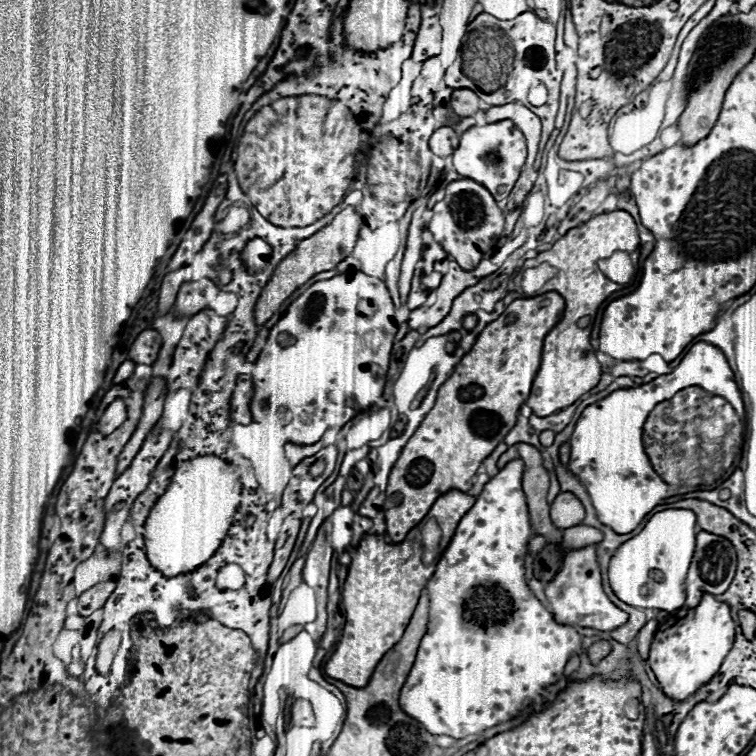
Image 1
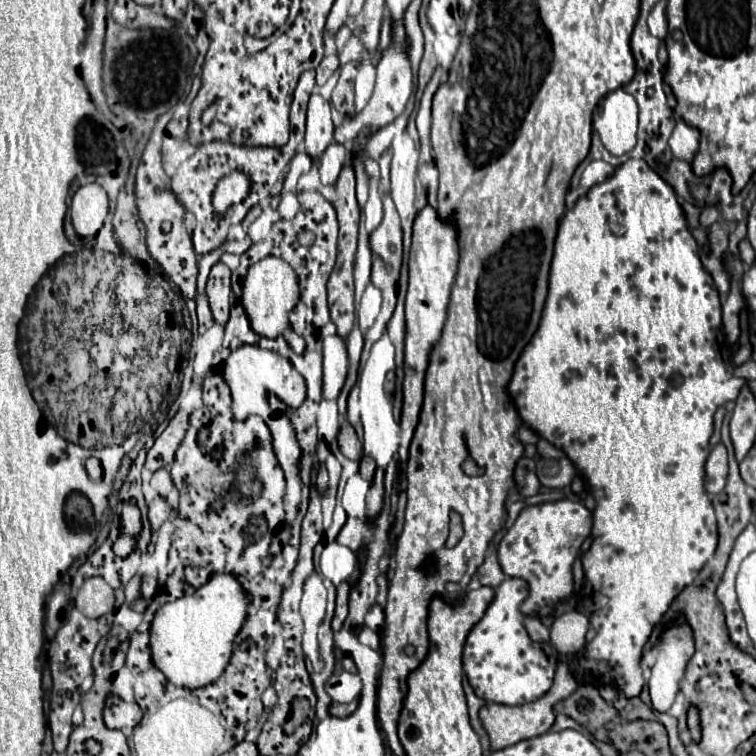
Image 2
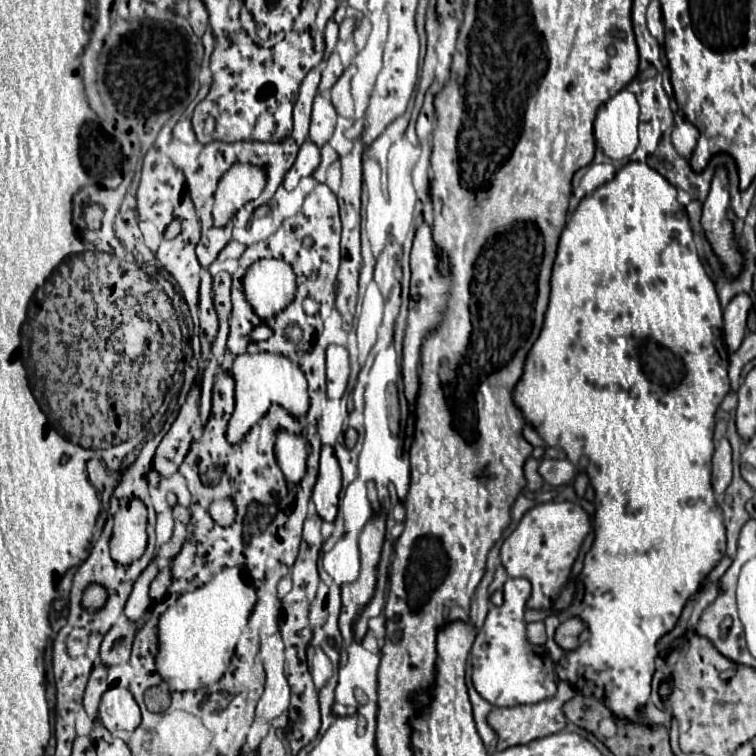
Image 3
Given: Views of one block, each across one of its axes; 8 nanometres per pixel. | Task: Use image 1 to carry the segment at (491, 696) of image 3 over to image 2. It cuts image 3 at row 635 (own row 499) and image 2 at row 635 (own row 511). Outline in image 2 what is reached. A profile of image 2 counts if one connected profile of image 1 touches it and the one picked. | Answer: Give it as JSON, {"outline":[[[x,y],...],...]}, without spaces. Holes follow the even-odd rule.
{"outline":[[[506,578],[498,588],[492,604],[486,608],[482,620],[472,628],[472,632],[466,638],[464,646],[464,672],[468,676],[468,682],[472,684],[474,692],[482,700],[490,700],[496,704],[506,704],[506,706],[518,706],[518,704],[528,704],[538,698],[542,698],[550,686],[552,678],[556,672],[556,654],[552,648],[536,644],[530,640],[526,628],[524,628],[524,614],[520,612],[520,604],[528,596],[528,582],[522,578]]]}

